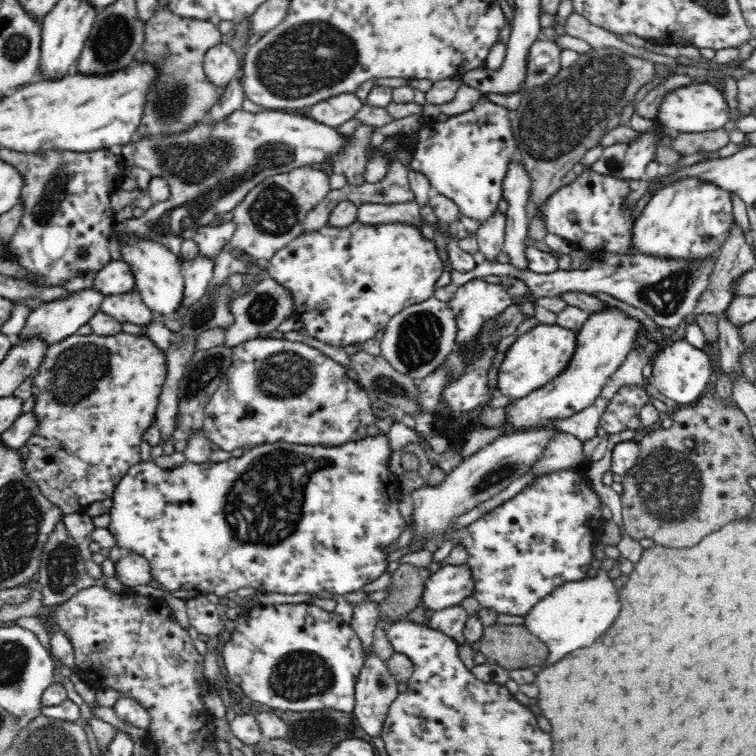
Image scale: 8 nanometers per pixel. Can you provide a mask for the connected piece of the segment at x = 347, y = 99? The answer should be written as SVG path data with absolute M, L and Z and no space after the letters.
M346 94L328 98L314 107L310 107L310 112L305 115L313 122L338 129L355 118L362 108L363 105L356 94Z

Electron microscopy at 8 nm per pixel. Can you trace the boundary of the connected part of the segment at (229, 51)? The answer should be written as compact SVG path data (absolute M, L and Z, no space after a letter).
M229 43L216 44L210 48L203 61L206 77L219 88L228 86L239 73L241 66L240 55Z

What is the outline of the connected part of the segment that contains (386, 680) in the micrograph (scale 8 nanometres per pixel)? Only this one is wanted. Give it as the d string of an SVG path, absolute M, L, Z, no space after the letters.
M375 654L367 658L356 682L353 713L368 736L381 737L390 705L398 695L397 680L388 672L387 663L382 663Z

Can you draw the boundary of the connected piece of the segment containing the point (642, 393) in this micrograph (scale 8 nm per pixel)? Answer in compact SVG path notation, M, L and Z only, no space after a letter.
M643 377L641 383L623 384L612 396L602 413L599 426L606 430L607 434L620 434L626 430L632 432L642 429L642 417L640 412L644 406L652 405L654 396L648 392L644 384L648 386L650 381Z

